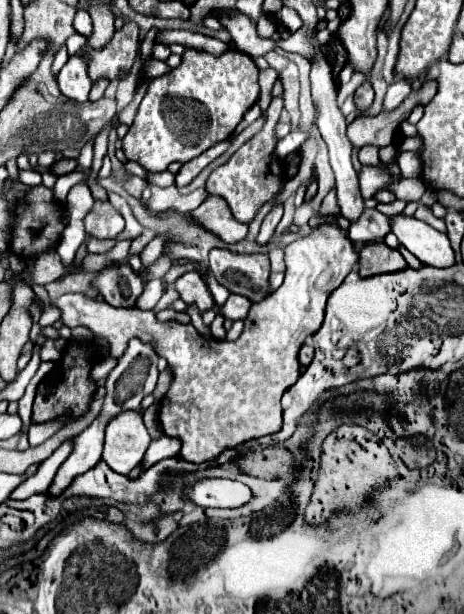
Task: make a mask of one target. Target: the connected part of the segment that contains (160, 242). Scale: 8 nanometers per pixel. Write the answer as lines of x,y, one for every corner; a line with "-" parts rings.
164,235
154,238
140,253
142,265
149,267
153,265
161,256
164,249

